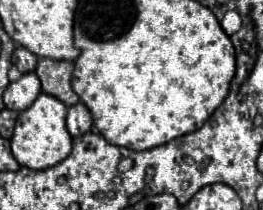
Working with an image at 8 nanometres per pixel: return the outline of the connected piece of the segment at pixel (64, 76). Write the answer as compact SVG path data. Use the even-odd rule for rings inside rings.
M40 58L38 66L36 66L36 74L42 82L42 92L46 92L50 96L56 96L66 106L72 106L72 104L80 102L78 94L70 86L72 70L74 70L74 62Z

